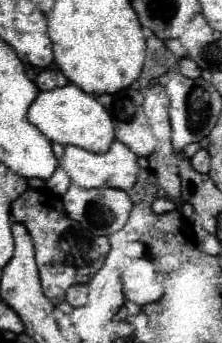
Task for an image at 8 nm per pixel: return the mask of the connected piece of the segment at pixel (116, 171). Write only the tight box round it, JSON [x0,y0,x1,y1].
[61,140,139,190]

